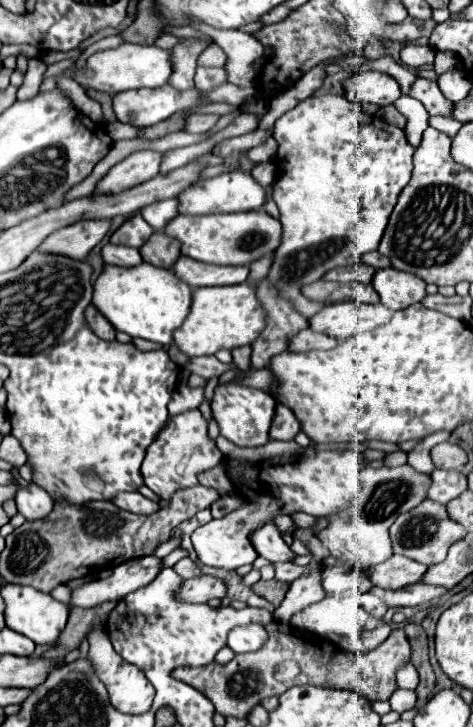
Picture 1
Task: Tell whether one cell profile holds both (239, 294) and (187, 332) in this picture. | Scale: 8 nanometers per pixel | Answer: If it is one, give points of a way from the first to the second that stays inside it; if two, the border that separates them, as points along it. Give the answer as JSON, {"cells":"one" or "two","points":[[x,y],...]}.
{"cells":"one","points":[[208,322],[191,336]]}

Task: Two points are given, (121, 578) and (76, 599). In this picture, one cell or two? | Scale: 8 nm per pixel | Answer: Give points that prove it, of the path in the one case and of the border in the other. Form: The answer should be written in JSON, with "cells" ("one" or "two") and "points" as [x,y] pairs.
{"cells":"one","points":[[116,586]]}

